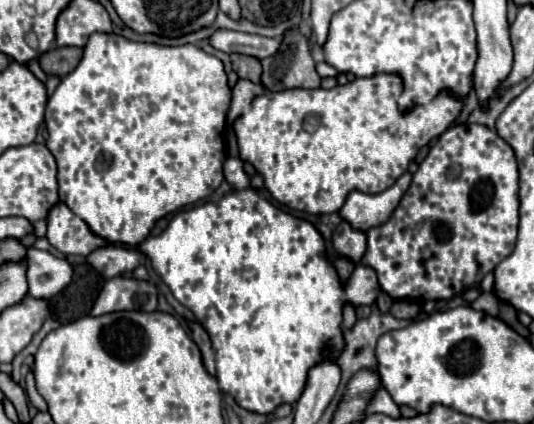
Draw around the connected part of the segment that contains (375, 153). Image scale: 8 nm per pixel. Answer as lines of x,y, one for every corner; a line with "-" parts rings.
375,74
331,90
295,88
263,92
253,98
251,108
233,124
239,158
253,164
257,174
263,176
265,188
277,202
311,214
337,212
353,190
369,194
387,190
407,170
419,148
441,136
461,114
463,102
455,102
455,98
447,98
447,94
443,94
443,98
435,98
431,106
419,106
419,110
411,110
411,114
399,114
401,90
403,84
399,82
399,76

